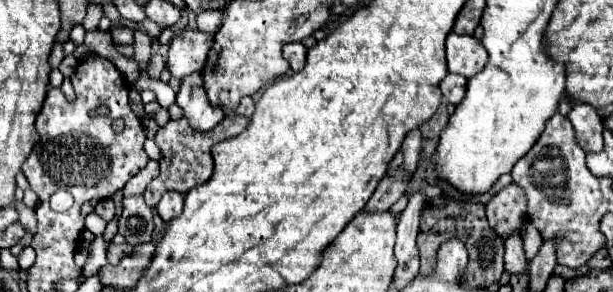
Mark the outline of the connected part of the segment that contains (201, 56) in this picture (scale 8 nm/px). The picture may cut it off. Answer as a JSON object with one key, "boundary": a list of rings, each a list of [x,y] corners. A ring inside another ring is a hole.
{"boundary":[[[198,29],[182,31],[170,43],[166,67],[178,79],[202,71],[212,43],[214,43],[214,33],[204,33]]]}

